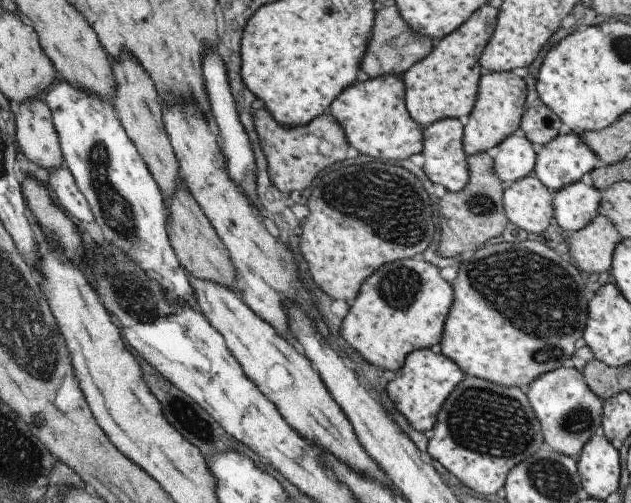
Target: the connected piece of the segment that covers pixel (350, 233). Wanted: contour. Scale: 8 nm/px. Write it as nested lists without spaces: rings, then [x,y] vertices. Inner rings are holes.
[[[310,198],[308,202],[305,199],[305,203],[310,214],[301,225],[300,250],[308,262],[314,284],[332,299],[340,298],[351,303],[358,296],[360,286],[378,268],[394,260],[414,256],[414,246],[398,246],[398,242],[386,242],[382,232],[354,218],[354,211],[342,214],[342,210],[322,202],[322,198]]]

